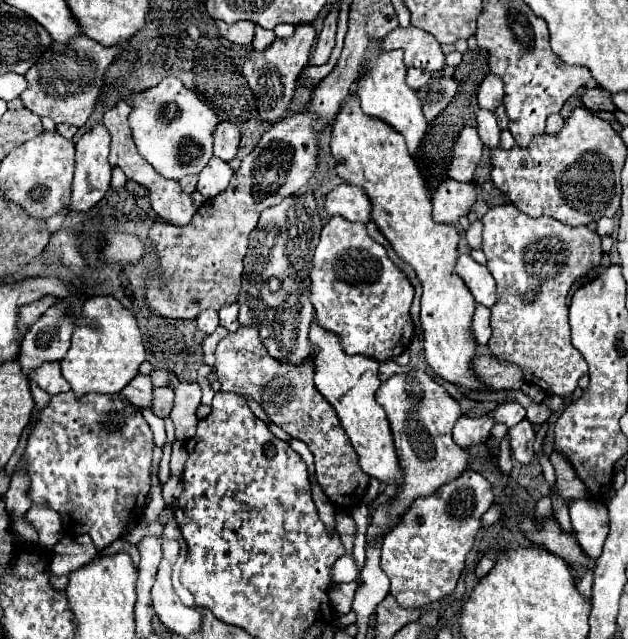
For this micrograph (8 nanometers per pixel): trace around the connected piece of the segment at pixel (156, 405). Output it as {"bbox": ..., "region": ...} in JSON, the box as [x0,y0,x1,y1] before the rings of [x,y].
{"bbox":[153,388,173,418],"region":[[[155,388],[155,398],[153,398],[153,412],[159,416],[159,418],[165,418],[171,414],[173,410],[173,390],[171,388]]]}

